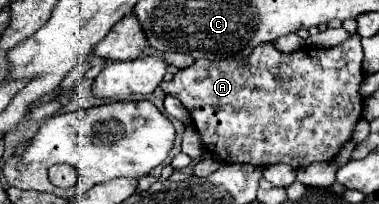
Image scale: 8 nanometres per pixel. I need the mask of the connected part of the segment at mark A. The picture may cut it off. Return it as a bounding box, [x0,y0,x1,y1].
[160,34,362,168]

